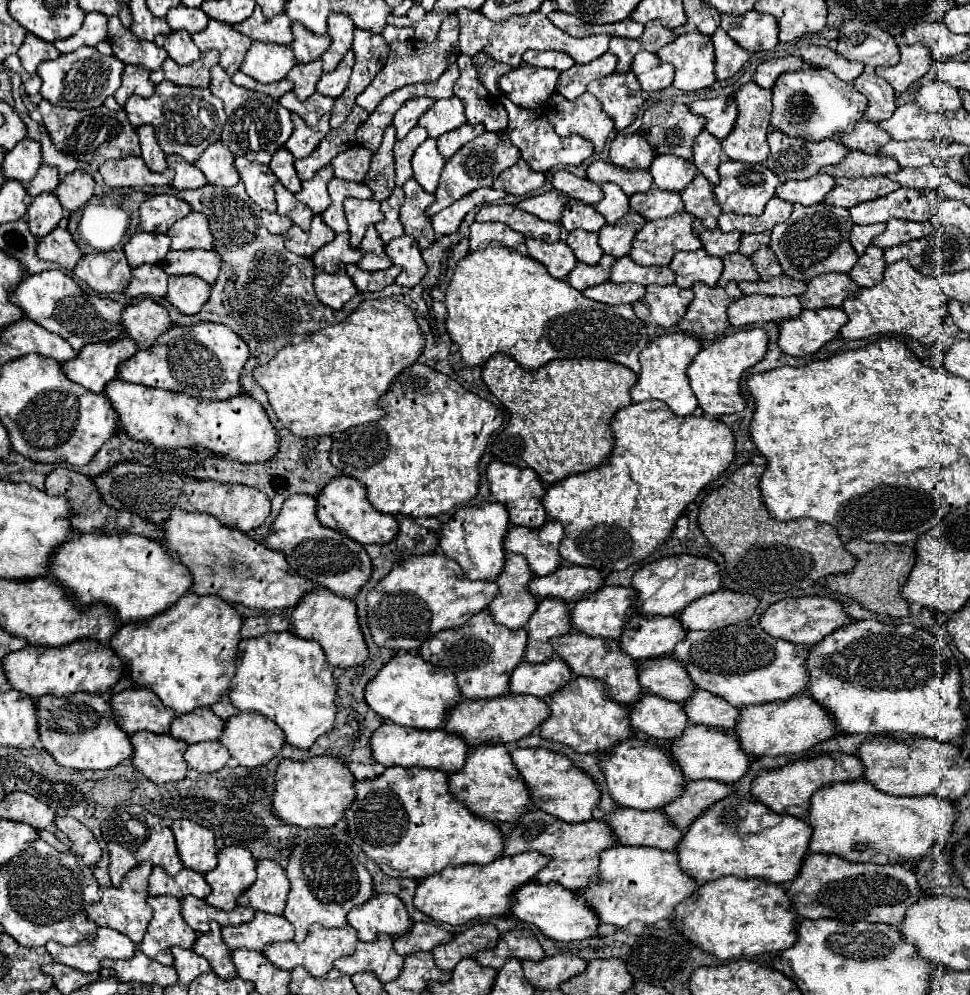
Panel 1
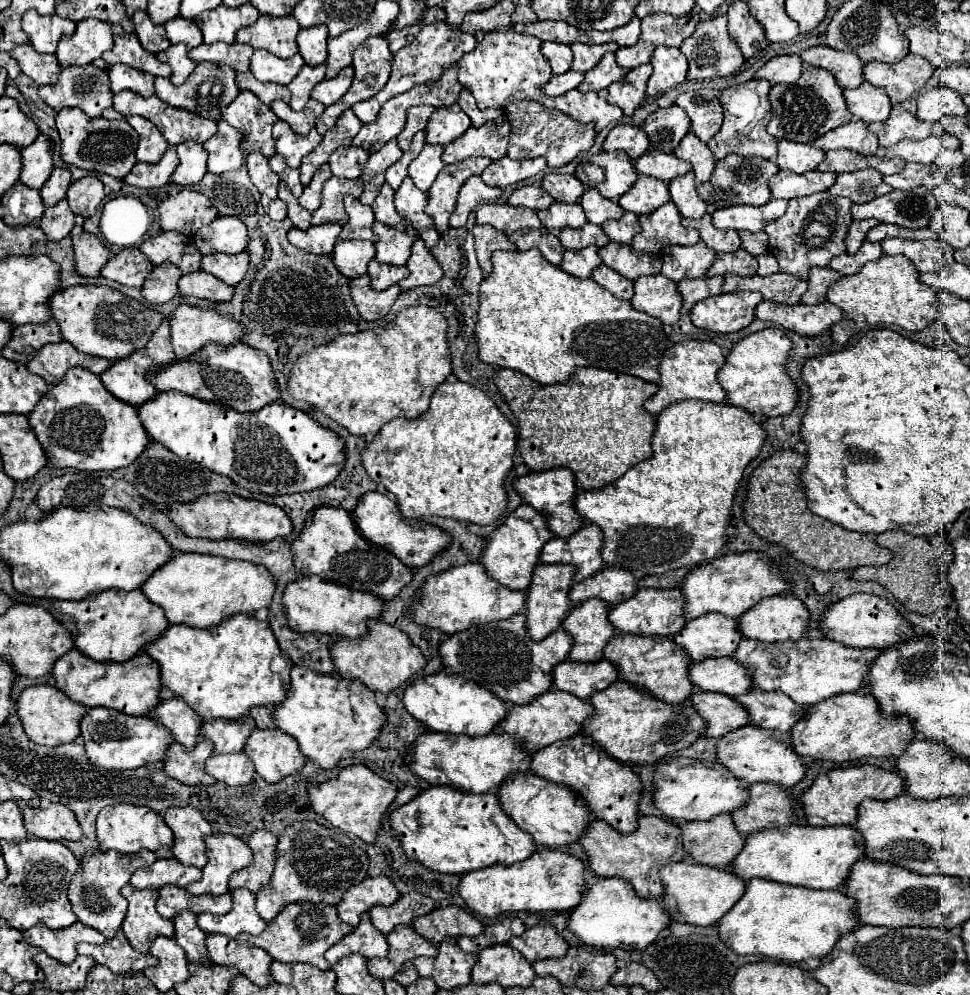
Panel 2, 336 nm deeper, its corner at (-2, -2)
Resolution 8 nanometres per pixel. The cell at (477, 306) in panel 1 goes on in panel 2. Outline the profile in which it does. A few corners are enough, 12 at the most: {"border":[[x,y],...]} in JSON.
{"border":[[536,249],[480,285],[484,363],[542,385],[578,367],[652,383],[668,339]]}

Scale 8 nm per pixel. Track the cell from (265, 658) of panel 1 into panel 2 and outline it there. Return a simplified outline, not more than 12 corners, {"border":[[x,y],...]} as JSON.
{"border":[[292,667],[276,727],[322,769],[378,739],[360,681]]}

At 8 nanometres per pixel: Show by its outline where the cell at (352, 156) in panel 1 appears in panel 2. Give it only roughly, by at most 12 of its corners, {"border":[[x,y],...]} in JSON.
{"border":[[360,147],[330,155],[332,175],[358,179],[368,161]]}

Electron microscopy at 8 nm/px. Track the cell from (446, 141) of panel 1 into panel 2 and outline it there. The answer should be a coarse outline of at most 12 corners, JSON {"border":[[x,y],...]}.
{"border":[[508,119],[470,127],[444,147],[442,161],[506,155]]}

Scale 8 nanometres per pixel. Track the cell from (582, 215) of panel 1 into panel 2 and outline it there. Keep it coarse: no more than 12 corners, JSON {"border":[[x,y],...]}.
{"border":[[552,203],[538,211],[548,229],[582,227],[584,211],[578,203]]}

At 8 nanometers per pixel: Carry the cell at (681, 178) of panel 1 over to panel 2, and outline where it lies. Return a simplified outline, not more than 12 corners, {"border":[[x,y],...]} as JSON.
{"border":[[648,149],[636,159],[640,175],[670,183],[692,169],[672,153]]}

